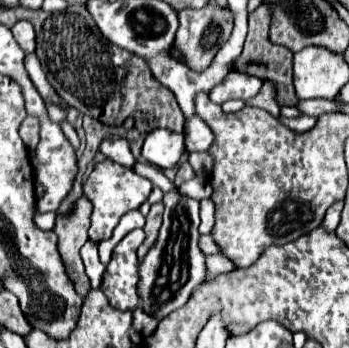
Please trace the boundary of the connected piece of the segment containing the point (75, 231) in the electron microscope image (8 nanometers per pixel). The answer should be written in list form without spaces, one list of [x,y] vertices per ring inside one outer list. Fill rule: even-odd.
[[[81,197],[75,203],[75,209],[67,217],[57,217],[55,233],[59,237],[59,253],[65,261],[67,275],[75,285],[75,291],[85,299],[91,291],[89,277],[85,275],[83,261],[79,257],[81,245],[87,241],[87,229],[89,229],[89,215],[91,215],[91,203]]]

